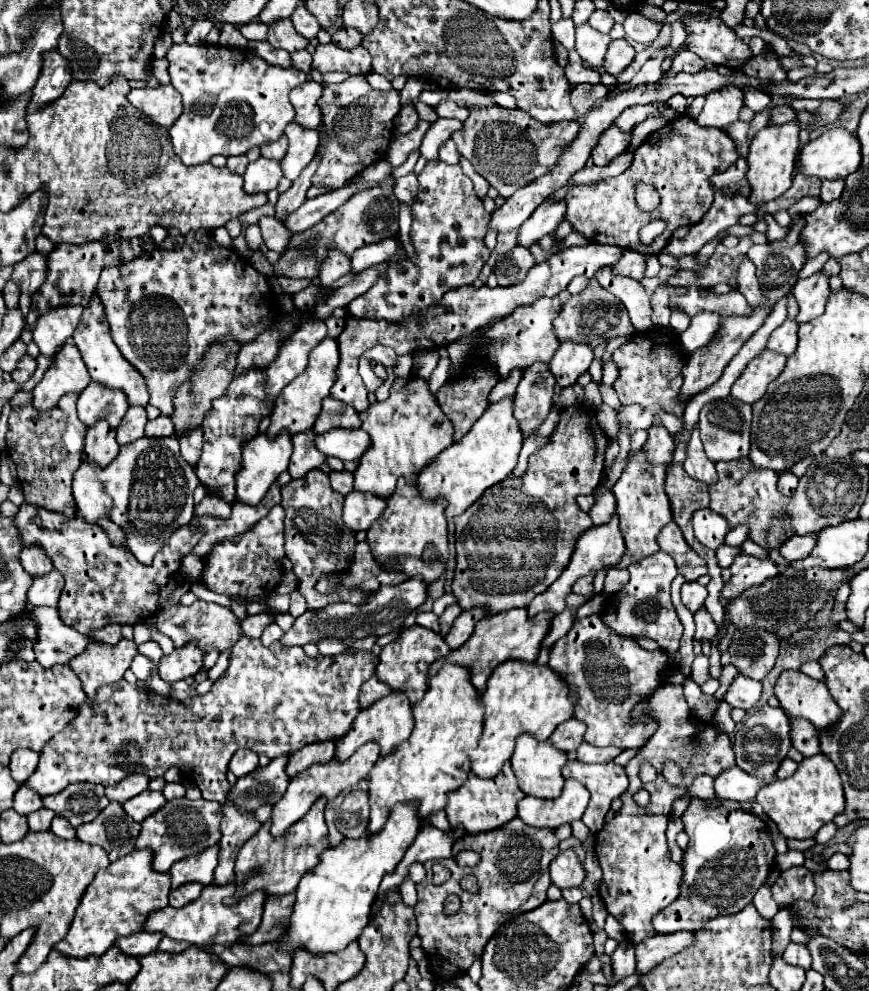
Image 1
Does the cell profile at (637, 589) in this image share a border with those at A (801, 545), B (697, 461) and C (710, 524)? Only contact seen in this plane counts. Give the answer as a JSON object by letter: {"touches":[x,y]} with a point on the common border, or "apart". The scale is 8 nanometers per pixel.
{"A":"apart","B":"apart","C":"apart"}

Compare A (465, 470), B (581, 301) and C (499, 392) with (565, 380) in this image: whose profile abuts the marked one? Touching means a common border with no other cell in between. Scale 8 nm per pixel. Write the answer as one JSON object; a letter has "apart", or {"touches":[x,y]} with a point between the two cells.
{"A":"apart","B":{"touches":[579,341]},"C":"apart"}

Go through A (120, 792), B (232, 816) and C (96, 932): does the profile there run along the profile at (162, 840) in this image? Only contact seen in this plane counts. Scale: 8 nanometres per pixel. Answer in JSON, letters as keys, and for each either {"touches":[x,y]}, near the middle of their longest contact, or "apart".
{"A":"apart","B":{"touches":[220,824]},"C":{"touches":[152,859]}}

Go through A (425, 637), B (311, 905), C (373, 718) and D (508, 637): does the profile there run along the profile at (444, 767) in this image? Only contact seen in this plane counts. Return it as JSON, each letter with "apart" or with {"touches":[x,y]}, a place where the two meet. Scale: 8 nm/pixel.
{"A":{"touches":[424,694]},"B":{"touches":[391,809]},"C":{"touches":[407,737]},"D":{"touches":[469,672]}}

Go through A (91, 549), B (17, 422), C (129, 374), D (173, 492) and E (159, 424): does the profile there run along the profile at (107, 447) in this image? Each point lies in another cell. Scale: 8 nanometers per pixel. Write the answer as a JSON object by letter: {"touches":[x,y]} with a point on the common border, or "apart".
{"A":"apart","B":{"touches":[84,444]},"C":"apart","D":{"touches":[100,464]},"E":"apart"}

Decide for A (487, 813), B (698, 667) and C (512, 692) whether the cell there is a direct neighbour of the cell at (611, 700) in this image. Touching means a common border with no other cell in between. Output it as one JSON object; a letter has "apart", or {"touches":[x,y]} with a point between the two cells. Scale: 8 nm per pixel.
{"A":"apart","B":"apart","C":{"touches":[562,677]}}

